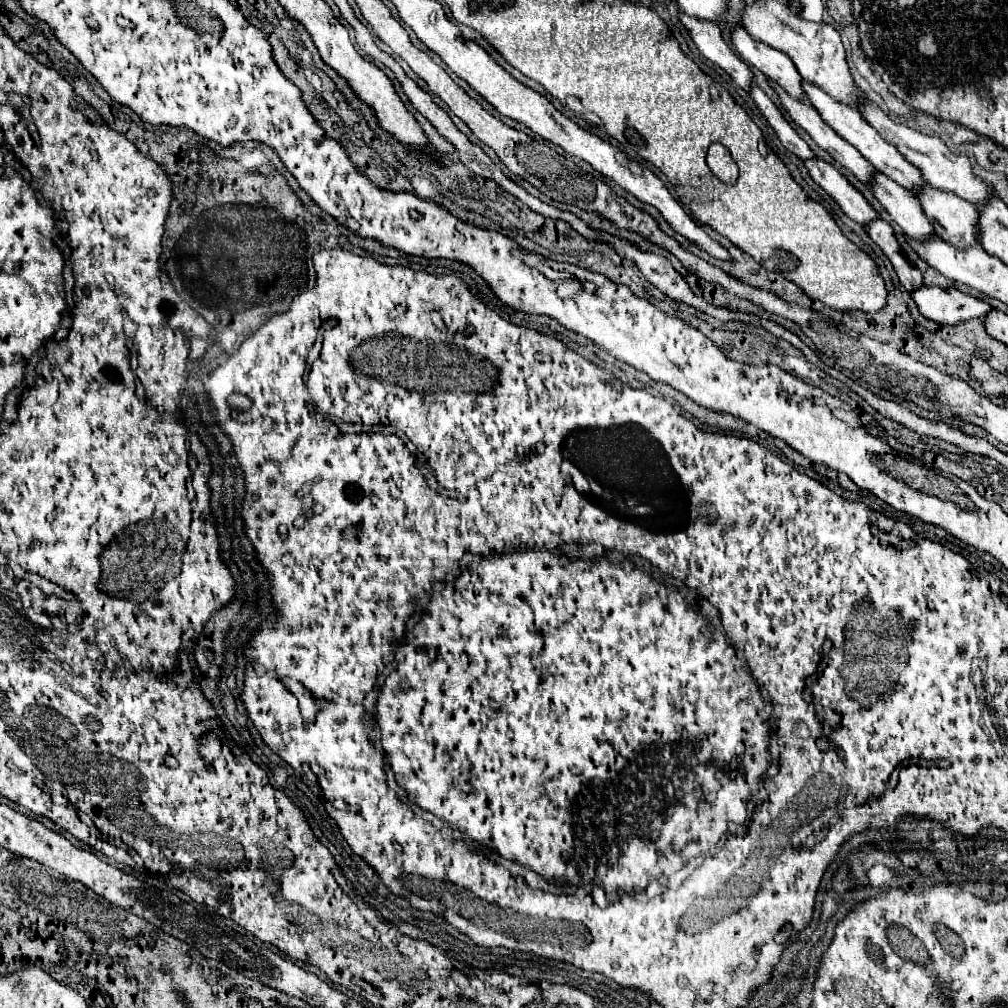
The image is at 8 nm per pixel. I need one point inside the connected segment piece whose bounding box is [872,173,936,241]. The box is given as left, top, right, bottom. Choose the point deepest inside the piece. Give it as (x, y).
(900, 203)

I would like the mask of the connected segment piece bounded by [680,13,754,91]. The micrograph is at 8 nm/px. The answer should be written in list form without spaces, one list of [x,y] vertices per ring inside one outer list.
[[[686,13],[680,15],[680,21],[686,25],[698,51],[706,59],[710,59],[714,65],[724,69],[732,77],[732,81],[738,87],[742,87],[744,91],[750,91],[754,87],[754,75],[752,75],[750,67],[726,45],[726,41],[722,39],[720,27],[716,23],[700,21],[700,19],[690,17]]]

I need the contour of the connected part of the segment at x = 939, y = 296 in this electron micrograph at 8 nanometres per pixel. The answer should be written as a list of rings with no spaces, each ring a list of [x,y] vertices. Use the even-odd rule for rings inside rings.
[[[920,287],[912,293],[920,313],[940,325],[958,325],[970,319],[982,319],[990,313],[990,305],[978,297],[966,295],[954,287]]]

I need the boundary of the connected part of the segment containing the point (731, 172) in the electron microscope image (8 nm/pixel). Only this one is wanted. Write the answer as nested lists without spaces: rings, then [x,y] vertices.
[[[712,143],[712,145],[708,147],[706,163],[708,163],[710,171],[712,171],[722,183],[734,185],[734,181],[736,181],[736,177],[738,177],[738,167],[736,167],[736,163],[734,163],[730,151],[724,149],[724,145]]]

